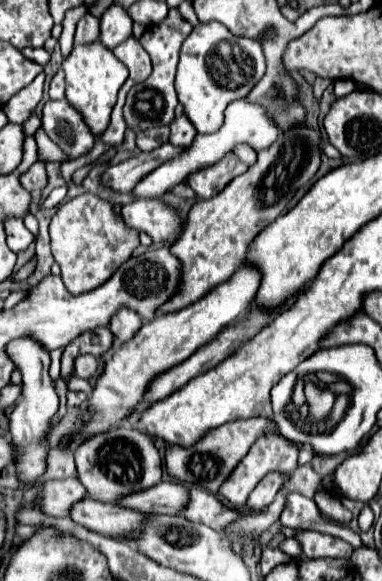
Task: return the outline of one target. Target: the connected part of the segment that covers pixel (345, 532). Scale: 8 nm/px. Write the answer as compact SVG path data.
M301 493L287 495L287 503L281 513L281 523L285 527L299 527L299 529L313 529L319 533L329 533L329 535L345 539L355 549L361 547L359 535L355 535L349 527L333 523L331 519L325 519L321 515L321 511L317 511L317 503L313 503L313 499L305 497Z

